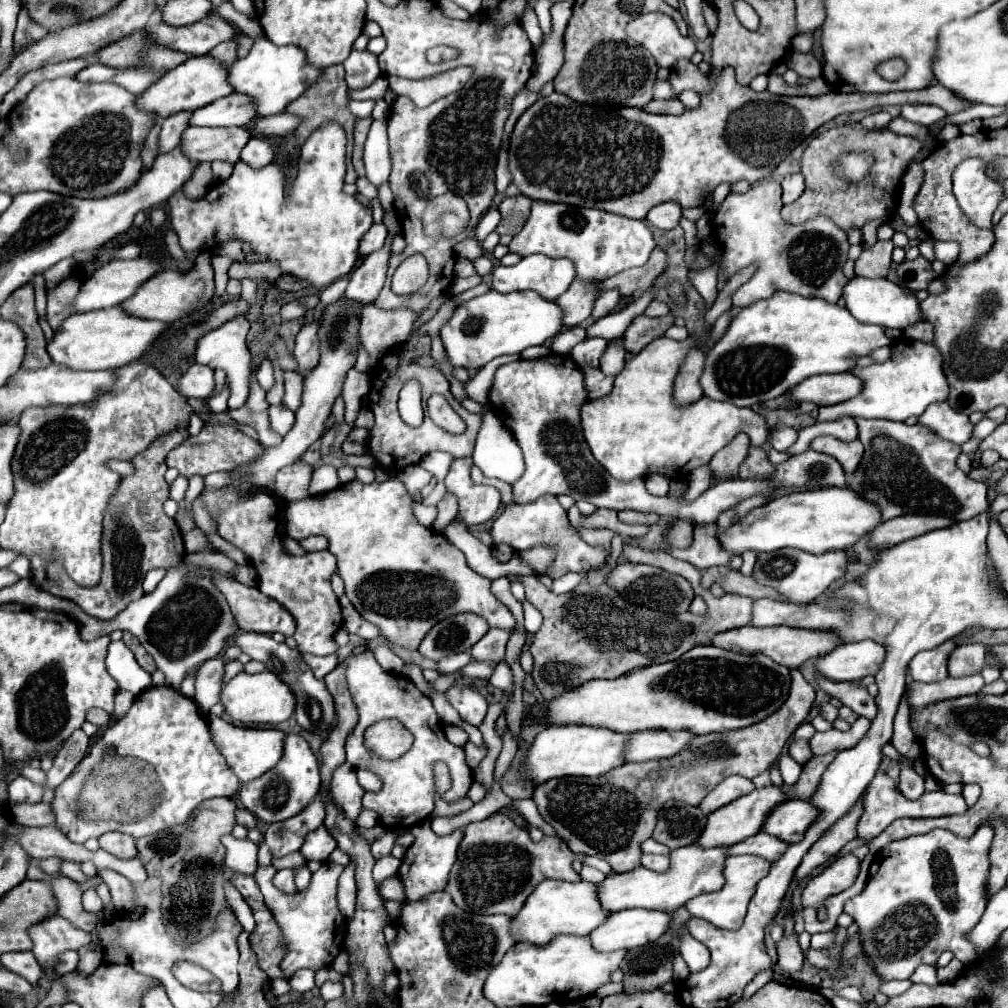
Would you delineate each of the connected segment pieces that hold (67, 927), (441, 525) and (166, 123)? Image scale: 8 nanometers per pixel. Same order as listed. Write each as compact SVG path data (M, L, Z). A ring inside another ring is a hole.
M53 916L39 926L33 926L29 934L33 940L31 952L35 954L37 962L47 970L53 970L57 966L61 952L79 950L81 946L91 944L91 934L77 930L61 916Z
M445 492L445 496L439 500L437 504L437 518L433 522L435 530L445 530L449 526L449 522L453 522L453 518L457 518L457 498L451 492Z
M181 112L181 114L173 114L163 120L161 134L157 140L157 148L159 148L157 154L167 154L175 146L179 146L179 138L181 138L183 130L187 128L189 116L191 116L191 112Z

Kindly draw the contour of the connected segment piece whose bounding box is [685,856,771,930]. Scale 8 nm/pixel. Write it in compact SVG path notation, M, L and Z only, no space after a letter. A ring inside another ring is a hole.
M729 856L725 860L725 866L723 866L723 876L725 876L725 884L721 890L715 890L715 892L709 892L709 894L701 894L697 898L691 898L685 908L691 916L697 916L697 918L703 918L707 922L711 922L713 926L717 928L723 928L723 930L737 930L743 926L743 918L747 914L747 906L749 906L749 900L755 892L755 884L769 872L769 866L771 862L765 860L765 858L759 858L759 856Z

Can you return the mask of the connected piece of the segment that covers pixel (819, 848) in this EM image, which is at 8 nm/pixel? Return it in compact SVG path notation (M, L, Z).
M861 800L851 808L851 812L841 818L837 824L833 824L805 854L801 866L795 872L795 882L799 884L801 880L805 880L815 868L819 868L821 864L825 864L831 856L835 856L849 840L855 838L855 826L857 820L861 816Z

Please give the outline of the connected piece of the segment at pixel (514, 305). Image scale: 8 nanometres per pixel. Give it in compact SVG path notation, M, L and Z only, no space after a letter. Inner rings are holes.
M489 290L487 294L457 306L439 334L443 340L445 356L453 366L479 370L497 356L519 354L527 346L543 344L545 340L553 338L561 328L561 308L555 302L543 300L531 290L511 294Z

